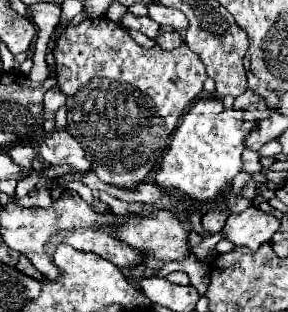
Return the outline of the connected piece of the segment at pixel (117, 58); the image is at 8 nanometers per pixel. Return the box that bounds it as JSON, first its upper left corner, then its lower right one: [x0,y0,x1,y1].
[53,17,207,189]

